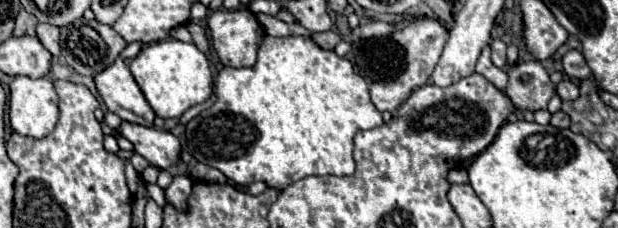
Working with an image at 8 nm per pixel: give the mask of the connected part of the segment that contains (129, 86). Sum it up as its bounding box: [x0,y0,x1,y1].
[94,42,156,126]

